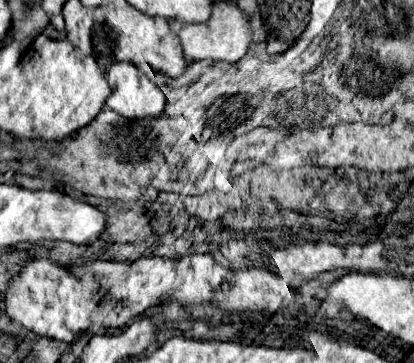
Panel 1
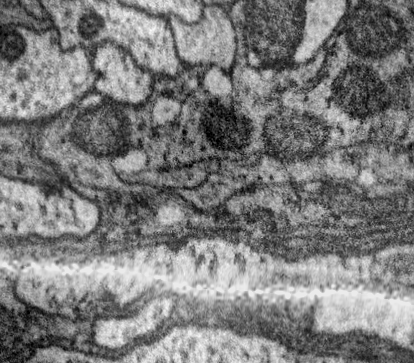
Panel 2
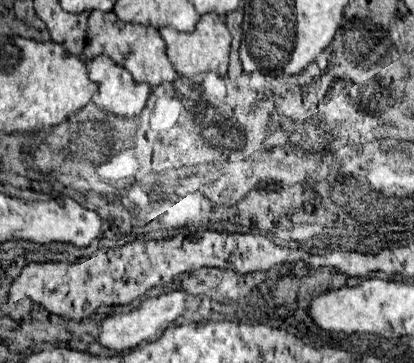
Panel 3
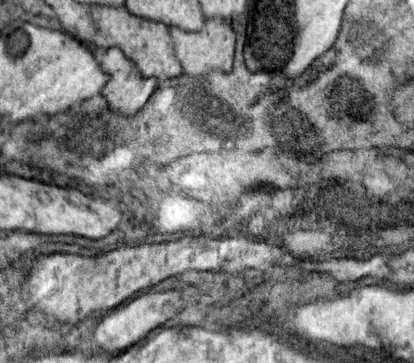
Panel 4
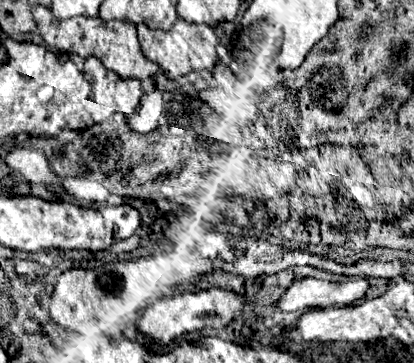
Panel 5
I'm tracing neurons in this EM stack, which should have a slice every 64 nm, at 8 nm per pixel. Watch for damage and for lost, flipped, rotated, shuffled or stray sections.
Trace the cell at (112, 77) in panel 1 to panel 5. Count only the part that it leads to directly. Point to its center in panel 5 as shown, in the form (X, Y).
(115, 99)

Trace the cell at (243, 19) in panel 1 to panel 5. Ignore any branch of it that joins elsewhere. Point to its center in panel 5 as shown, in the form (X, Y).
(190, 46)

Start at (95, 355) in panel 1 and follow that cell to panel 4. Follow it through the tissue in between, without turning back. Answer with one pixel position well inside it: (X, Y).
(117, 331)

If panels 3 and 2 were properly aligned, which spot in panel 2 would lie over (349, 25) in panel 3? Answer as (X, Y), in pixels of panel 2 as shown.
(355, 16)

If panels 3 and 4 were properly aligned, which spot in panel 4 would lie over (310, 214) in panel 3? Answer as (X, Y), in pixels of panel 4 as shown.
(302, 219)

